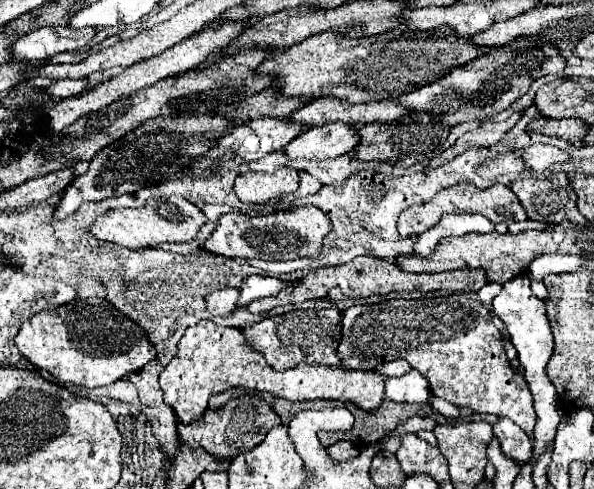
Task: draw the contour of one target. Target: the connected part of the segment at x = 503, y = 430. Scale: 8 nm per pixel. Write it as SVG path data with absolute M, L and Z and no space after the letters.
M500 418L492 426L492 434L494 434L494 438L498 438L500 450L508 458L518 462L520 466L524 466L532 460L532 438L520 426L516 426L514 422Z

